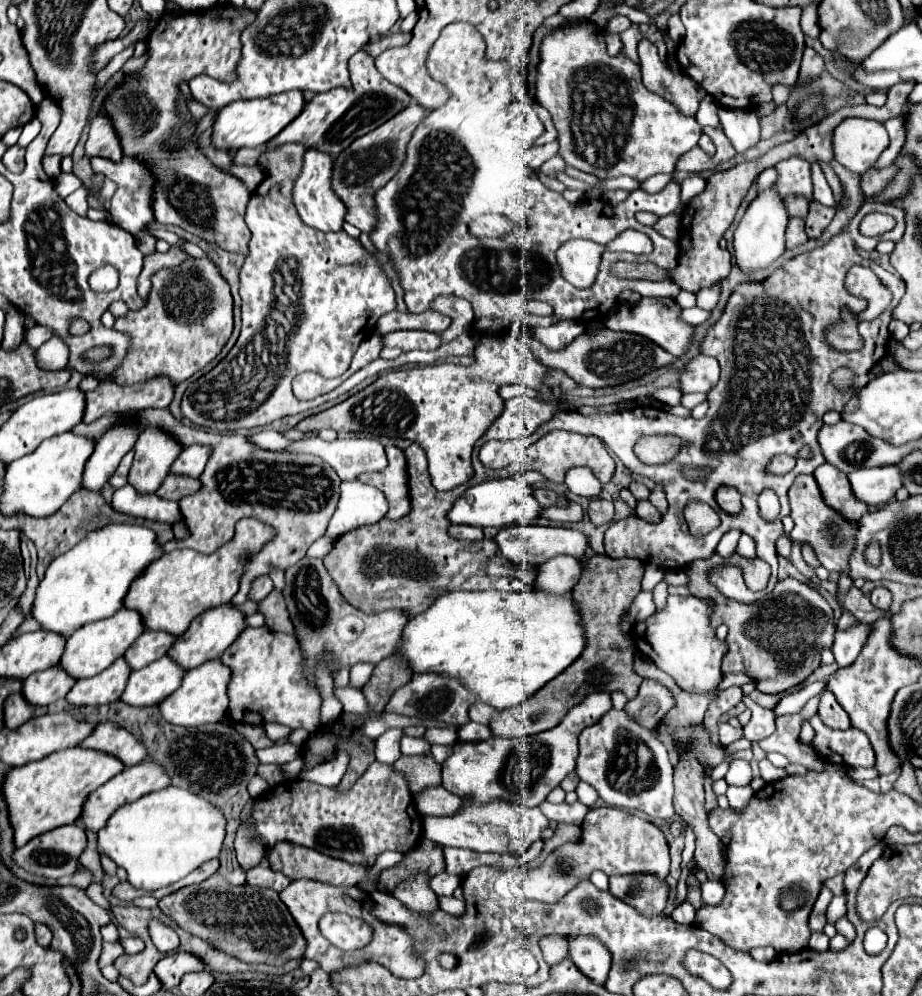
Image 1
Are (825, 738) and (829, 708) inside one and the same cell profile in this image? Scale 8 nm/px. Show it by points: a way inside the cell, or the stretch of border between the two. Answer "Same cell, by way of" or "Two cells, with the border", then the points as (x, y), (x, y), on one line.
Two cells, with the border (817, 715), (822, 719), (822, 722), (832, 730), (844, 731), (849, 730), (852, 727)

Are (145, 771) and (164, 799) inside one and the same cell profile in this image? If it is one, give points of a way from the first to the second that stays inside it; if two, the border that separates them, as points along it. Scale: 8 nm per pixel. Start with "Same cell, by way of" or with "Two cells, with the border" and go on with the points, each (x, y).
Two cells, with the border (97, 833), (104, 828), (108, 818), (120, 806), (134, 802), (134, 800), (150, 794), (150, 792), (163, 790), (171, 785)

